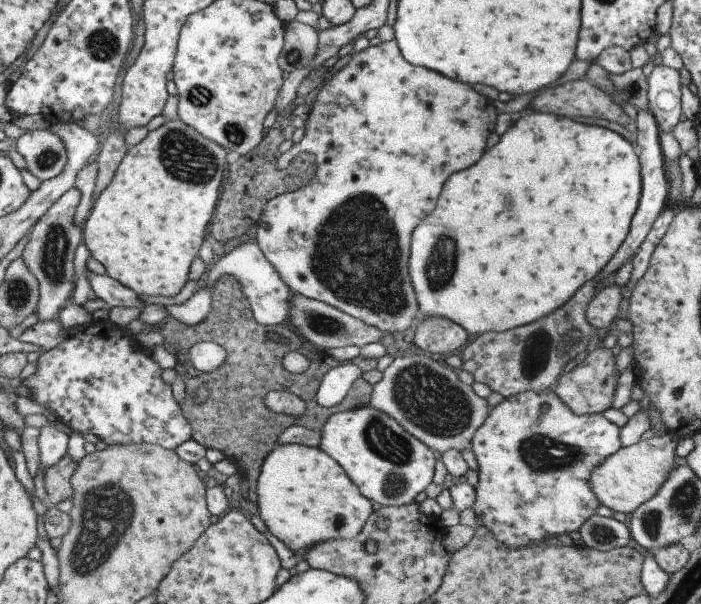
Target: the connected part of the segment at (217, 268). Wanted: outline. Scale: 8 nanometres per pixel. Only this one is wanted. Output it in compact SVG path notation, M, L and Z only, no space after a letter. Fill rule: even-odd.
M241 243L229 253L220 258L217 263L210 267L208 278L216 283L222 276L235 276L243 288L256 321L261 325L273 326L289 321L291 312L291 298L296 294L289 288L288 284L279 276L279 272L258 243Z

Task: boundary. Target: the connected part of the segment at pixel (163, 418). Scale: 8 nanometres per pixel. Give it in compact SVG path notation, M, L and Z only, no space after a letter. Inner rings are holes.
M110 320L100 321L99 324L91 323L89 325L85 324L73 328L73 332L70 336L67 336L65 342L61 342L61 344L59 344L57 348L53 348L51 352L41 352L36 362L37 364L35 364L35 366L37 366L37 370L35 374L24 380L25 386L31 388L30 398L33 402L44 406L47 410L51 410L51 412L57 415L58 421L65 424L65 426L69 426L69 428L72 428L74 431L78 431L81 434L94 434L107 445L127 446L128 444L153 443L169 450L175 450L175 448L179 448L181 444L185 444L185 442L189 442L189 440L194 438L193 426L191 426L191 422L185 418L185 414L183 414L183 410L181 410L177 398L173 396L171 384L167 384L167 382L161 378L161 374L163 374L161 366L159 366L149 354L141 352L141 348L135 350L133 340L129 338L129 334L125 332L125 329L116 327Z

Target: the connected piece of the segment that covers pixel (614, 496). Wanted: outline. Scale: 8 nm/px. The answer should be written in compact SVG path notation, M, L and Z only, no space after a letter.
M663 434L622 447L609 458L605 458L599 466L595 466L595 470L591 470L591 478L587 478L591 492L595 494L599 504L628 517L643 502L651 500L657 494L669 472L679 462L673 452L676 444L674 435Z

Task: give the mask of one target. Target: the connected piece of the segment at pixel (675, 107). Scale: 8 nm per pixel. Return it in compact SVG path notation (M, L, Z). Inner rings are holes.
M661 63L646 78L647 106L656 120L658 133L671 134L681 118L679 73Z

